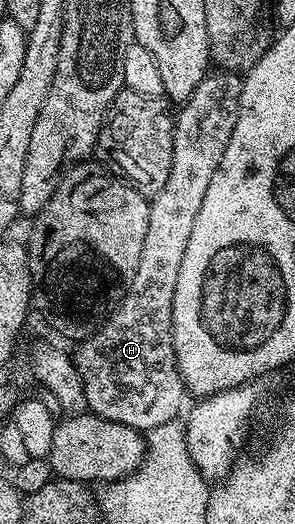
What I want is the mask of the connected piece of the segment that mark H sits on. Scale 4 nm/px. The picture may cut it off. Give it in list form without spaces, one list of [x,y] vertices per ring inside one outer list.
[[[220,68],[214,69],[212,72],[205,75],[203,80],[199,80],[199,88],[195,88],[195,92],[191,92],[191,96],[187,99],[186,102],[180,107],[181,111],[176,111],[175,117],[173,119],[173,155],[171,156],[171,176],[167,176],[167,184],[163,184],[163,188],[158,194],[152,195],[150,204],[149,204],[149,219],[147,220],[147,236],[143,239],[143,256],[139,256],[139,268],[135,268],[135,276],[131,280],[131,284],[126,288],[125,294],[121,298],[121,303],[113,309],[112,314],[97,327],[97,330],[91,337],[78,341],[76,343],[77,351],[72,351],[71,357],[75,368],[79,372],[79,380],[83,380],[83,392],[87,392],[87,404],[89,405],[89,410],[92,413],[99,415],[101,418],[106,418],[107,420],[115,420],[119,424],[127,424],[128,426],[134,426],[136,430],[142,432],[147,432],[151,428],[155,428],[159,424],[167,424],[168,422],[174,421],[178,417],[177,414],[183,407],[186,405],[185,398],[187,399],[187,391],[185,388],[185,381],[181,379],[181,373],[177,367],[177,361],[175,360],[175,348],[173,347],[173,333],[171,332],[171,304],[175,300],[175,280],[179,280],[179,264],[183,264],[183,252],[187,252],[187,240],[191,240],[191,227],[195,224],[195,216],[199,216],[199,207],[203,205],[203,196],[207,193],[207,184],[211,184],[211,176],[215,176],[215,168],[219,168],[219,160],[223,160],[223,152],[227,152],[227,144],[231,140],[231,132],[235,128],[235,120],[239,116],[239,96],[241,95],[241,84],[243,78],[240,73],[234,72],[232,70],[222,70]]]

